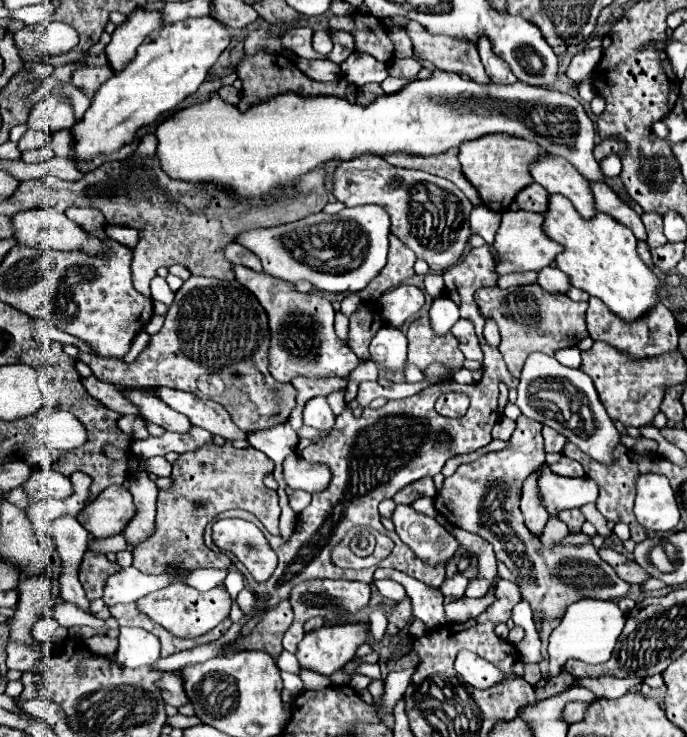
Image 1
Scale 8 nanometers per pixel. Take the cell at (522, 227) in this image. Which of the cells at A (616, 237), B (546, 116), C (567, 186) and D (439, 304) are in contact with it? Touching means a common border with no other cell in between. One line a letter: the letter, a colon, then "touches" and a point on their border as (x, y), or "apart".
A: touches (551, 237)
B: apart
C: apart
D: apart

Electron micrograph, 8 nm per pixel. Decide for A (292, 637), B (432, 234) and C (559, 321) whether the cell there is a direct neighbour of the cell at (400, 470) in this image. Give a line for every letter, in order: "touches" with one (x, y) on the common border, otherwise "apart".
A: touches (320, 578)
B: touches (453, 265)
C: touches (475, 299)

